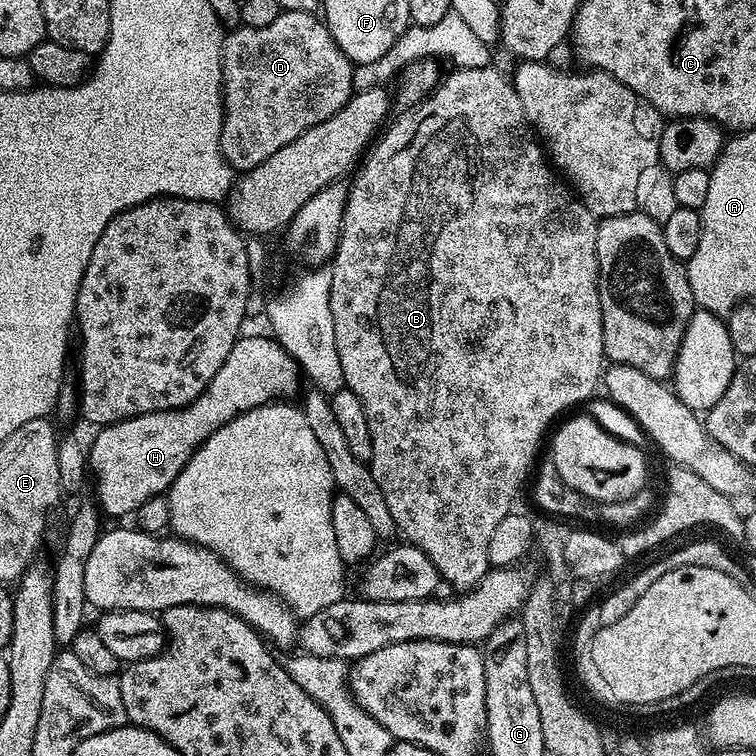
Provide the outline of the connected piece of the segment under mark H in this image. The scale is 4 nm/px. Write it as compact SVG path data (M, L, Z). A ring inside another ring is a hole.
M241 335L234 350L226 354L226 362L222 362L218 374L210 378L210 386L206 386L206 390L202 390L202 394L184 408L144 410L139 414L129 415L132 416L129 420L120 418L114 424L106 424L101 427L100 433L92 438L91 448L88 451L87 471L90 473L91 483L96 483L95 503L105 517L131 517L136 508L142 506L142 502L167 493L168 487L172 485L174 478L178 478L186 462L190 462L190 458L203 446L206 438L210 438L214 430L226 426L226 422L263 404L292 398L296 391L297 393L301 391L302 373L296 359L281 344L277 344L275 339L265 336Z

